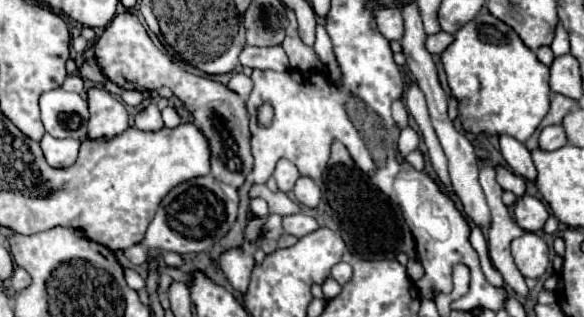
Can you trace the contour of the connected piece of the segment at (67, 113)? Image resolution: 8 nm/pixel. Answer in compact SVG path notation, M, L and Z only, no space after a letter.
M52 89L40 95L40 113L46 133L56 139L86 139L88 103L78 93Z

